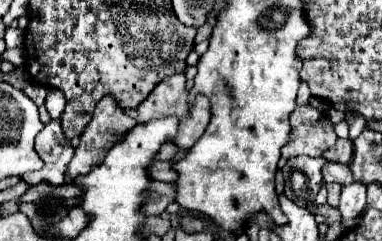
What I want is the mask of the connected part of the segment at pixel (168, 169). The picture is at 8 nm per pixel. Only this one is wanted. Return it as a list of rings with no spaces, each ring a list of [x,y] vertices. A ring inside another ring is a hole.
[[[156,160],[152,164],[152,178],[164,180],[164,182],[176,180],[178,178],[178,172],[174,170],[174,162],[172,160]]]

